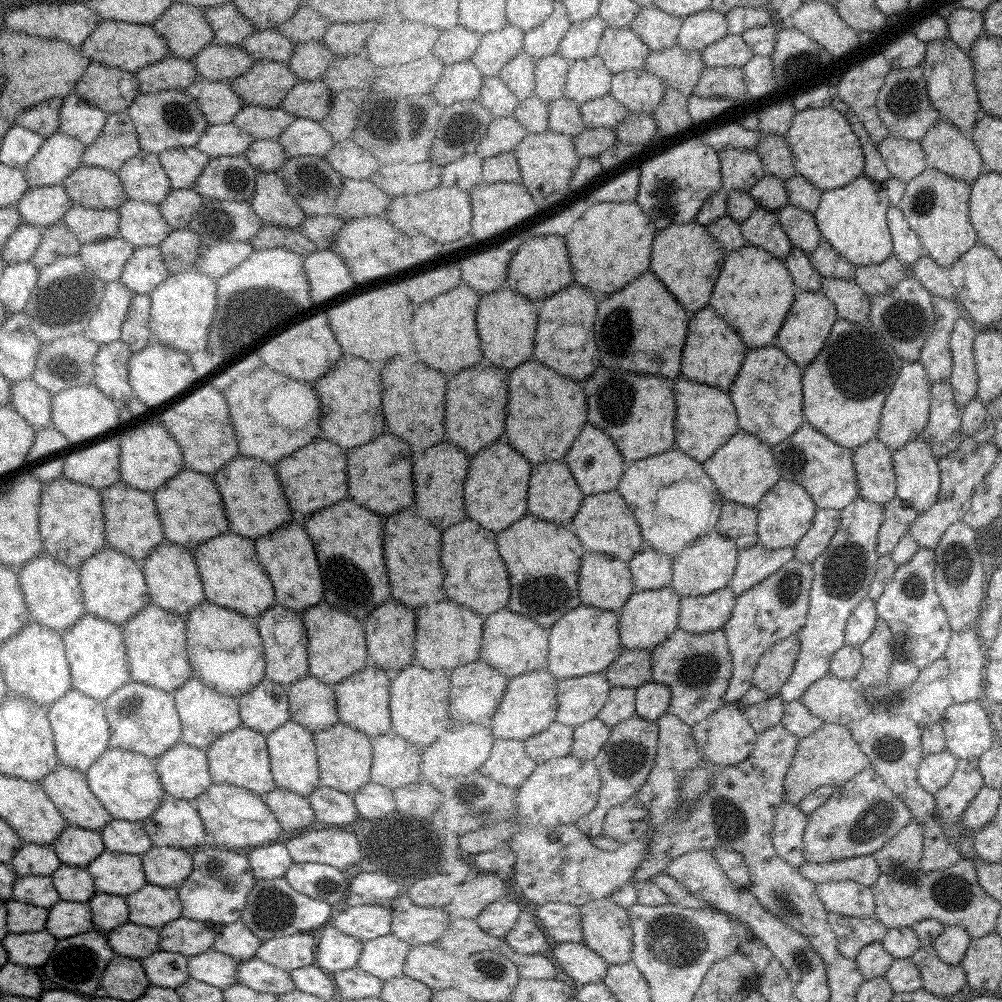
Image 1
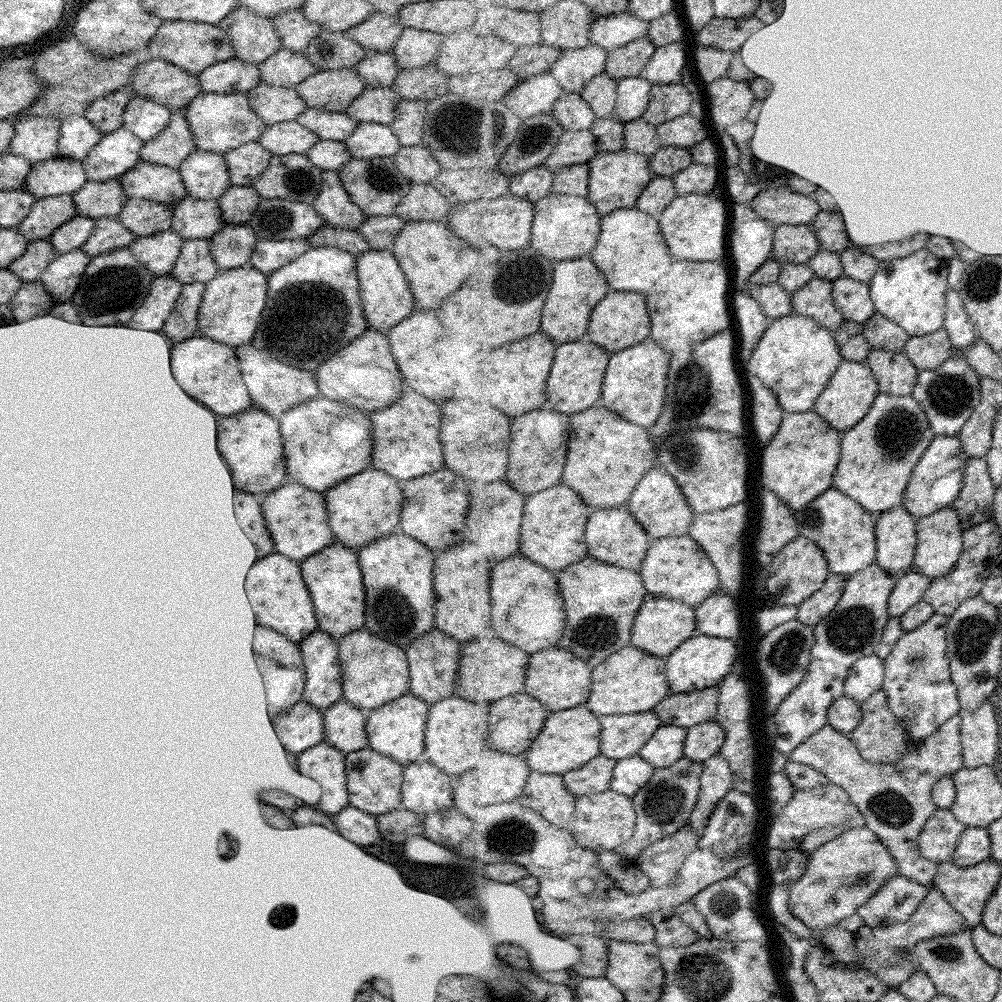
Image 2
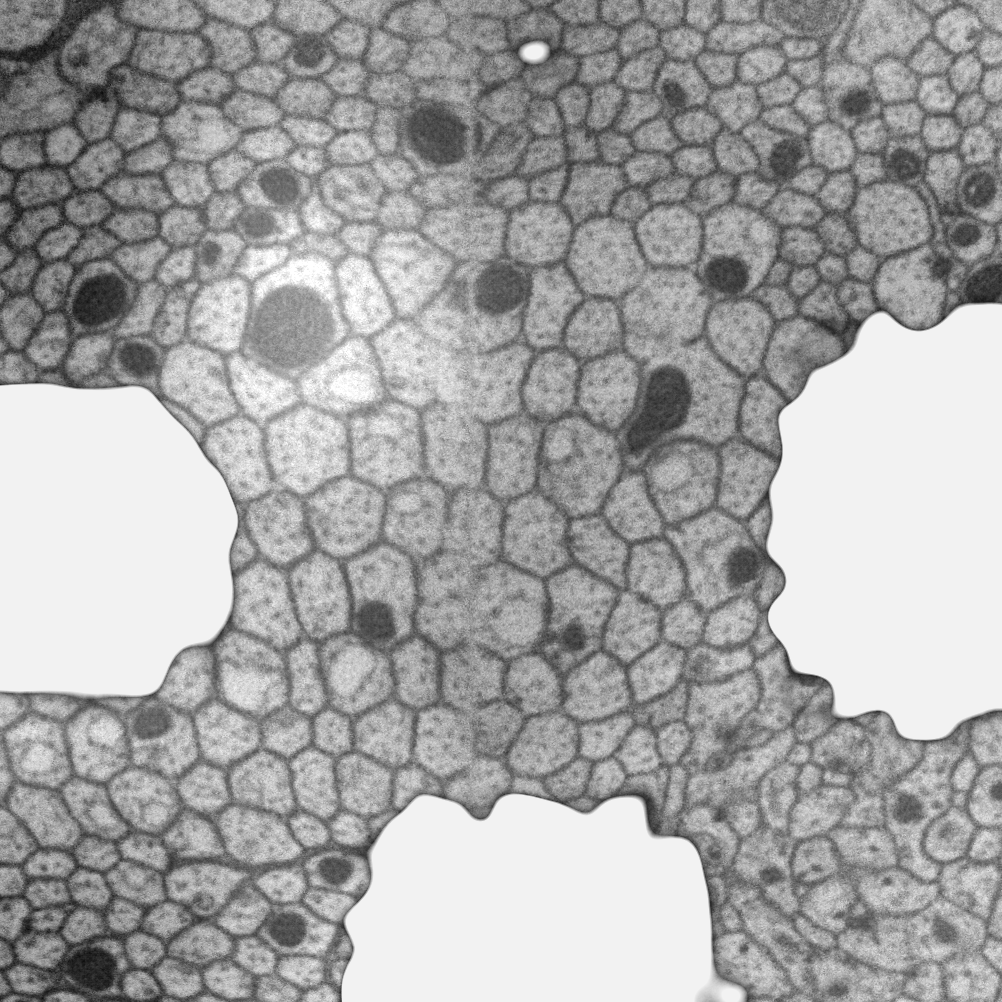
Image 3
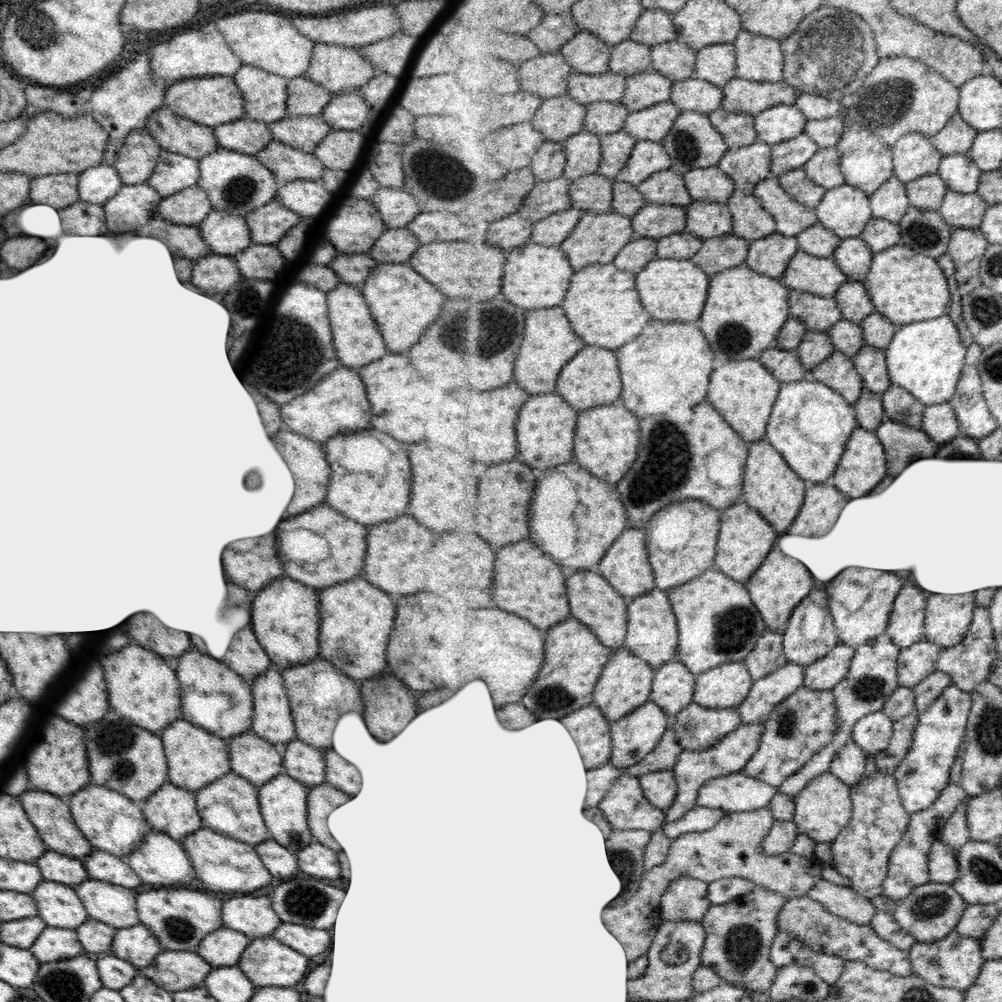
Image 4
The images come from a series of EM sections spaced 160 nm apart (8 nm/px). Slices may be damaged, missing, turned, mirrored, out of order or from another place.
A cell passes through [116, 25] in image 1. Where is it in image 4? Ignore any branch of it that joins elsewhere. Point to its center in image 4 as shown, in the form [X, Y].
[207, 101]

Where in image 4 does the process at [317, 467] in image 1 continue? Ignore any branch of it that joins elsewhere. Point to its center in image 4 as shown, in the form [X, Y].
[320, 549]

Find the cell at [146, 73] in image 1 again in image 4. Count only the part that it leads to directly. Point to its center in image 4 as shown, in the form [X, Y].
[247, 137]

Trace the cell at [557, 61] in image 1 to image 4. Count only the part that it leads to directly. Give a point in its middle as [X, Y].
[618, 147]

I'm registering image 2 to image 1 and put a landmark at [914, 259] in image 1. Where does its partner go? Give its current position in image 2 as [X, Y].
[974, 334]

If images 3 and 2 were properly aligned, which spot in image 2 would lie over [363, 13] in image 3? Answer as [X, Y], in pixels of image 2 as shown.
[376, 12]

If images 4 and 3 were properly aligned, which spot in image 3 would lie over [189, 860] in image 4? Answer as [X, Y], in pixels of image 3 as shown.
[213, 839]

